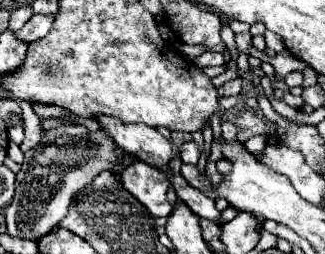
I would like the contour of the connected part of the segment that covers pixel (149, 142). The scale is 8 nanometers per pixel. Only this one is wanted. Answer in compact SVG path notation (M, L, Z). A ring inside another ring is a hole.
M99 115L97 121L115 139L115 143L121 149L131 151L133 155L139 155L139 159L143 159L153 167L167 165L175 155L179 155L181 145L191 139L191 135L177 133L177 131L171 133L171 139L165 139L153 127L147 127L141 123L125 125L125 123L119 123L119 119L111 119L105 115Z

